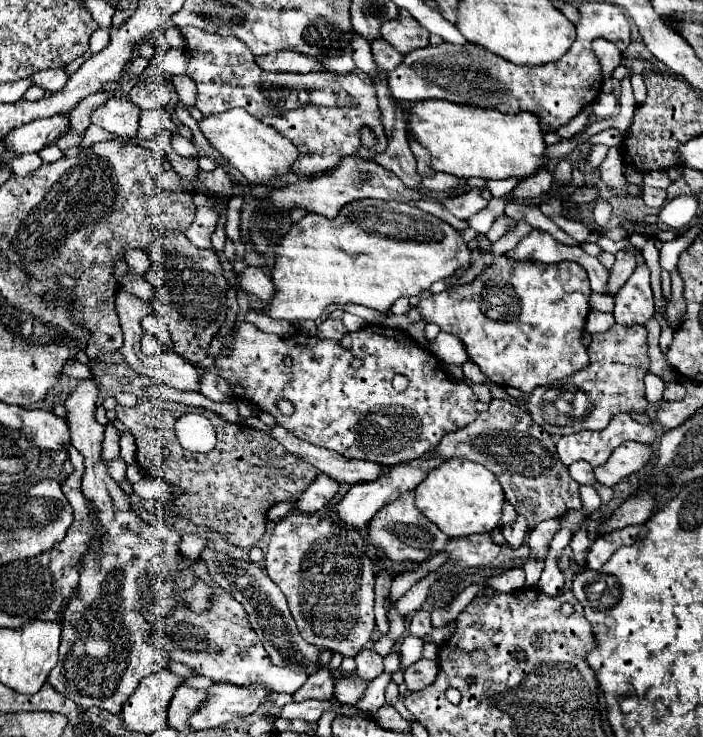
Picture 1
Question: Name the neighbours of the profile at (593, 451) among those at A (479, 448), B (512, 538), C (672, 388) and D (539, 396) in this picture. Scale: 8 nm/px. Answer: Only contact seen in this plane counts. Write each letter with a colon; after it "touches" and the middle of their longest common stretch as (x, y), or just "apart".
A: touches (558, 455)
B: apart
C: apart
D: touches (593, 429)

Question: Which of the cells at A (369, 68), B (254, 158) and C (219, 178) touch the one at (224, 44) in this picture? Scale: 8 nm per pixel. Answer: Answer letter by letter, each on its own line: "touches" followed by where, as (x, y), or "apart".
A: touches (365, 74)
B: touches (264, 124)
C: apart

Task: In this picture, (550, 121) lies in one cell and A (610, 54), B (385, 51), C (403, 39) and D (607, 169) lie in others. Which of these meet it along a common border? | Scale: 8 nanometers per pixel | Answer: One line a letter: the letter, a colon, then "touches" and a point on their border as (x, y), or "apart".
A: touches (598, 59)
B: touches (397, 66)
C: touches (416, 49)
D: apart

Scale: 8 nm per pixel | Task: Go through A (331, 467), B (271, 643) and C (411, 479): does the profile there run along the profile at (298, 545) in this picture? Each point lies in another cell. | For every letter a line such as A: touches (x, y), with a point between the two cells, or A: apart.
A: apart
B: touches (289, 608)
C: touches (348, 525)

